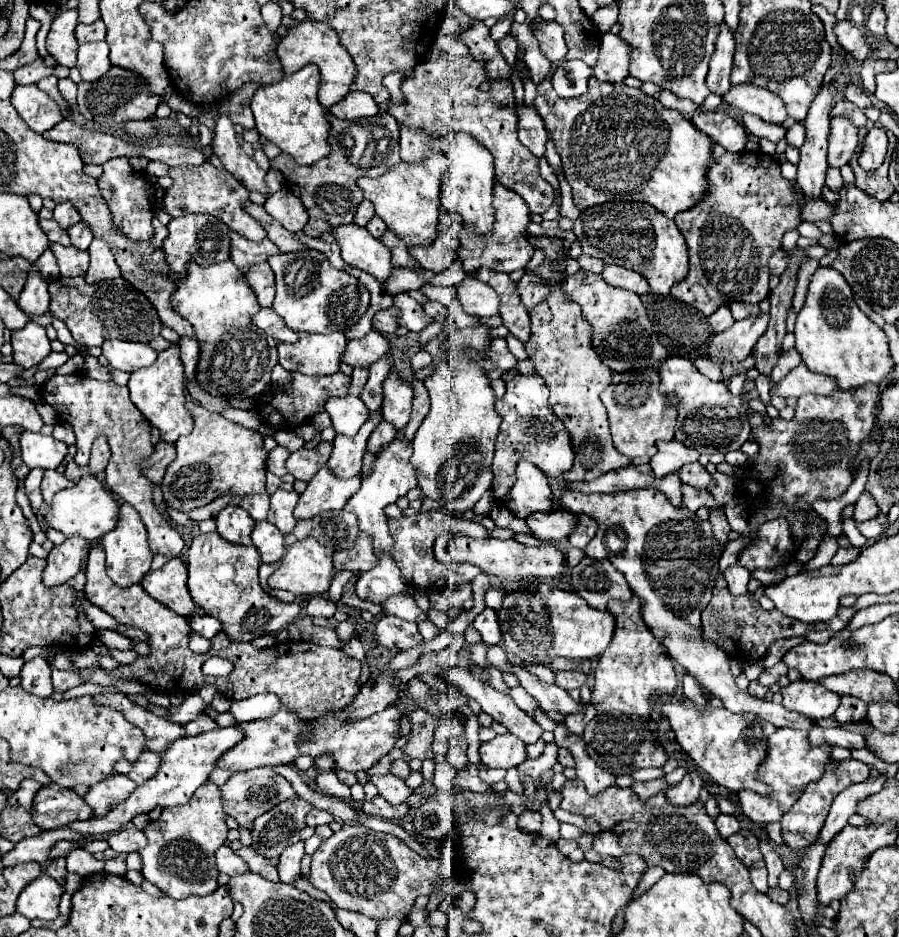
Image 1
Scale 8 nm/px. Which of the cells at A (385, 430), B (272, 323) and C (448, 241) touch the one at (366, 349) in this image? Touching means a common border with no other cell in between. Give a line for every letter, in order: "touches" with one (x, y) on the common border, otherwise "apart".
A: apart
B: apart
C: apart

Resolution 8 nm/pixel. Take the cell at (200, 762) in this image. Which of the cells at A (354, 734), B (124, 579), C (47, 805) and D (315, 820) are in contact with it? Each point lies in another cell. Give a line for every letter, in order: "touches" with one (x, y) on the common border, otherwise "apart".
A: touches (234, 746)
B: apart
C: touches (79, 820)
D: apart

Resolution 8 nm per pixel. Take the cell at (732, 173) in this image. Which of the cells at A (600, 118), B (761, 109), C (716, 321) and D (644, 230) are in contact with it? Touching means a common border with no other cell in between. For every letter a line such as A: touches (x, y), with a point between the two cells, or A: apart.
A: touches (708, 181)
B: apart
C: touches (716, 309)
D: touches (687, 254)

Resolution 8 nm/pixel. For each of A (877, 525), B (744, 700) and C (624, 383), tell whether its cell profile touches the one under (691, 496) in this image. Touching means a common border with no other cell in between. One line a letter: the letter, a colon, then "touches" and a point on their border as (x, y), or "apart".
A: apart
B: touches (689, 509)
C: apart

